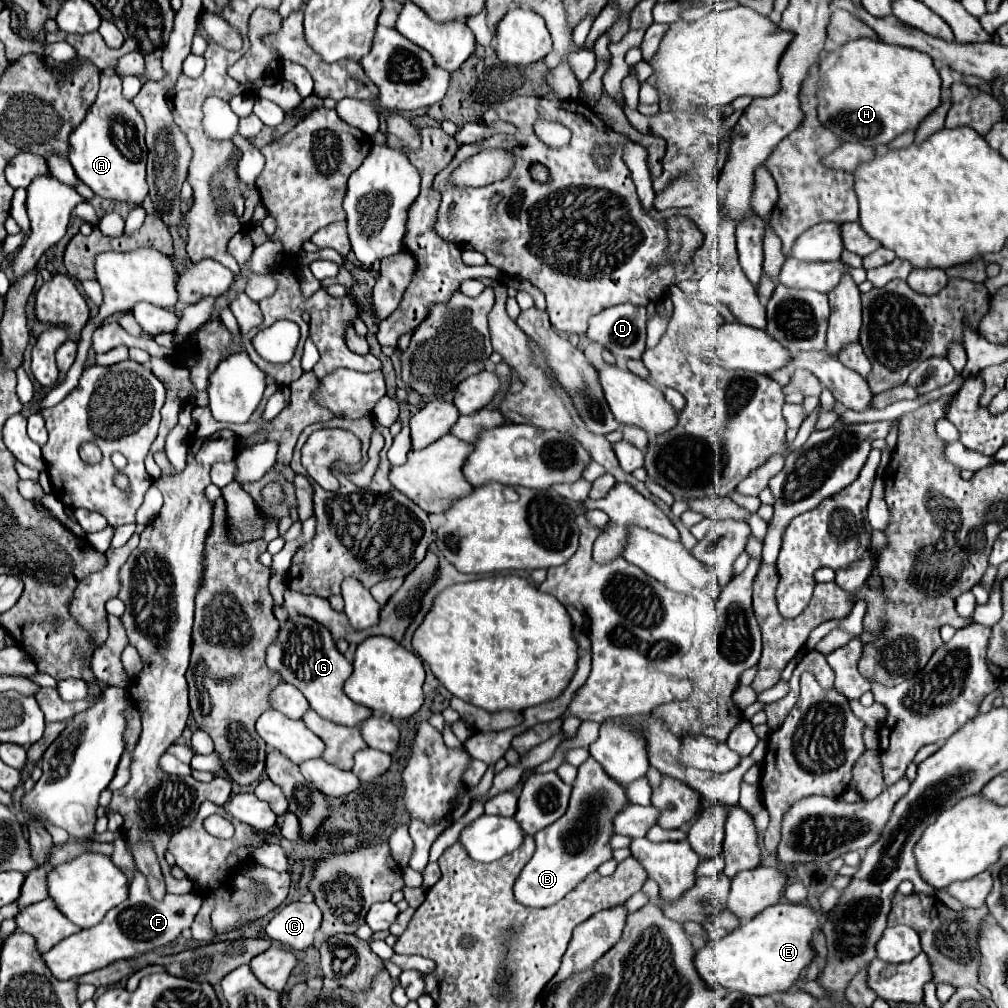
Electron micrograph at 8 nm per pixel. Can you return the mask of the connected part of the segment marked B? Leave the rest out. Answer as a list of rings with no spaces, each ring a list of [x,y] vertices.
[[[591,756],[577,770],[567,812],[533,836],[535,854],[515,882],[515,898],[525,906],[543,908],[555,904],[591,872],[595,872],[599,864],[613,858],[609,840],[613,836],[615,816],[629,804],[625,788],[607,776],[607,772]]]

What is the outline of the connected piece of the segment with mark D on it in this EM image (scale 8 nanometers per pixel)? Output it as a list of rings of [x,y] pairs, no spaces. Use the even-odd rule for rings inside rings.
[[[611,306],[589,320],[587,338],[615,356],[641,360],[645,352],[645,322],[647,312],[643,306]]]

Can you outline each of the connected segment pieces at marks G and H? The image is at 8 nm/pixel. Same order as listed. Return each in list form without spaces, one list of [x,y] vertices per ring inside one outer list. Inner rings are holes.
[[[293,614],[287,622],[281,624],[275,644],[271,644],[271,648],[267,650],[267,666],[273,672],[279,672],[285,682],[299,688],[309,700],[311,708],[325,720],[331,720],[343,726],[357,726],[373,714],[369,708],[355,704],[351,698],[345,696],[343,684],[351,676],[353,666],[335,648],[335,642],[327,632],[327,628],[321,624],[315,624],[315,620],[307,616]]]
[[[861,38],[833,48],[821,56],[819,62],[819,120],[831,128],[845,142],[859,142],[867,146],[889,144],[893,138],[907,130],[917,130],[921,122],[941,104],[941,78],[929,54],[907,48],[885,44],[871,38]]]

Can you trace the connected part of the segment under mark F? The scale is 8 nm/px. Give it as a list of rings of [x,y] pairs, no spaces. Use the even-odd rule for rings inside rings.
[[[123,838],[115,840],[115,852],[113,852],[113,862],[119,868],[129,868],[133,872],[133,882],[131,882],[131,892],[129,892],[129,900],[125,900],[123,904],[119,904],[117,908],[111,908],[111,912],[107,912],[107,916],[93,928],[81,930],[77,934],[71,934],[69,938],[61,940],[55,948],[51,948],[49,952],[43,954],[43,960],[47,962],[49,970],[53,972],[55,978],[59,980],[71,980],[71,978],[79,978],[87,972],[99,970],[109,966],[111,962],[117,960],[129,960],[129,958],[137,958],[145,952],[151,952],[159,946],[165,946],[173,940],[179,938],[179,934],[191,926],[195,914],[201,908],[201,900],[195,894],[165,894],[163,900],[155,900],[149,894],[147,888],[147,878],[139,872],[131,852],[127,850],[127,844]]]

